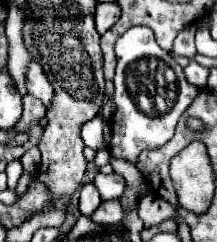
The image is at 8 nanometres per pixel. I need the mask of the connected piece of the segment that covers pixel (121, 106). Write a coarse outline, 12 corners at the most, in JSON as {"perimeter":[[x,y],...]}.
{"perimeter":[[148,27],[116,41],[110,153],[136,163],[198,95]]}

